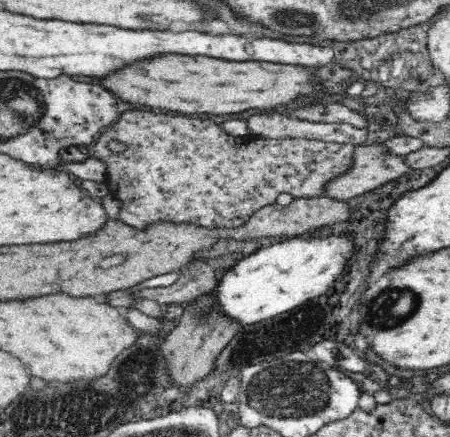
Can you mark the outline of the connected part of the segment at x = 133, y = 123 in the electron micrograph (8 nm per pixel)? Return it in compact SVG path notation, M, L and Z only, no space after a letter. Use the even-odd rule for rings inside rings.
M124 111L117 121L114 121L110 125L106 125L102 128L99 138L95 139L94 142L94 157L98 159L98 162L102 162L106 166L106 184L108 183L109 192L114 195L120 202L122 202L122 207L119 211L120 218L123 224L130 226L138 230L150 229L152 226L156 225L170 225L170 226L180 226L180 225L194 225L196 228L209 230L215 234L213 236L212 242L208 246L197 247L196 250L192 250L190 254L191 261L198 263L204 263L212 265L212 276L216 279L216 282L223 280L223 276L228 274L229 270L243 258L246 258L249 254L255 253L258 249L264 247L263 237L258 236L248 236L248 237L236 237L232 231L228 230L238 230L244 225L247 225L248 221L251 221L255 217L263 206L271 205L276 203L276 198L279 194L283 192L288 192L292 194L294 198L306 198L306 197L320 197L327 194L328 186L332 186L334 182L338 181L340 177L347 176L348 173L352 172L352 167L355 166L355 154L356 147L352 144L338 144L338 143L328 143L316 138L294 138L294 137L284 137L284 138L264 138L260 140L258 134L250 133L246 136L234 137L226 133L222 128L220 128L220 122L213 122L212 120L200 120L200 118L184 118L184 116L166 116L166 114L155 114L151 112L139 111ZM110 142L118 142L124 146L122 152L112 152L108 148Z

